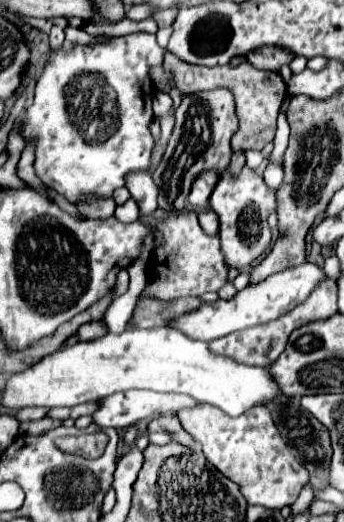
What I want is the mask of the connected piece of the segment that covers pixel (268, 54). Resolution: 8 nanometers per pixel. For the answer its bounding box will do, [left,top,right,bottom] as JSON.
[247,46,293,72]

